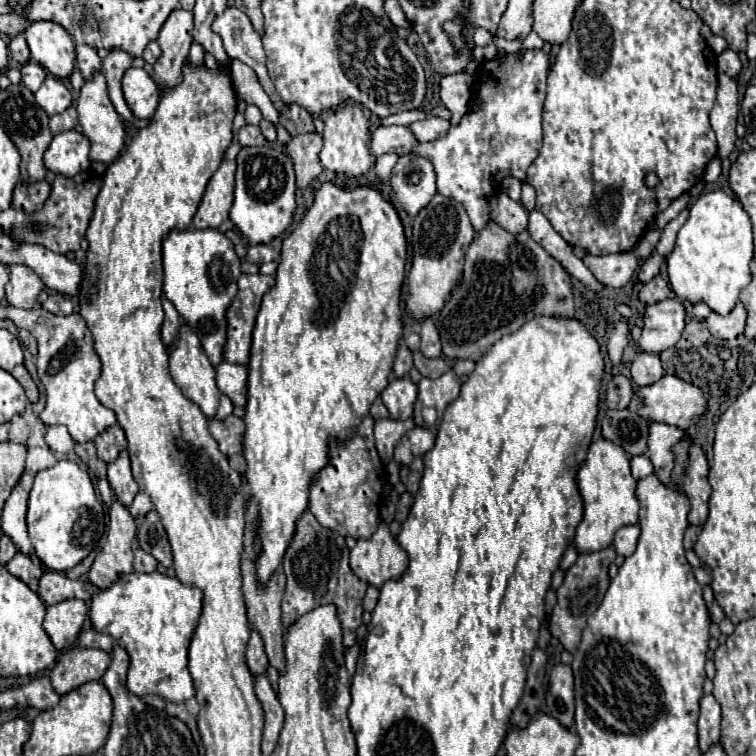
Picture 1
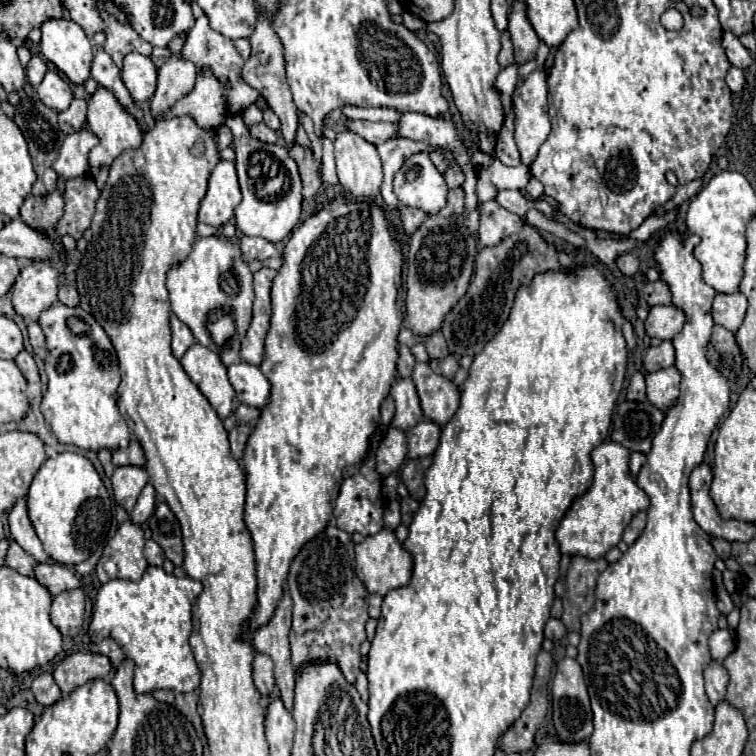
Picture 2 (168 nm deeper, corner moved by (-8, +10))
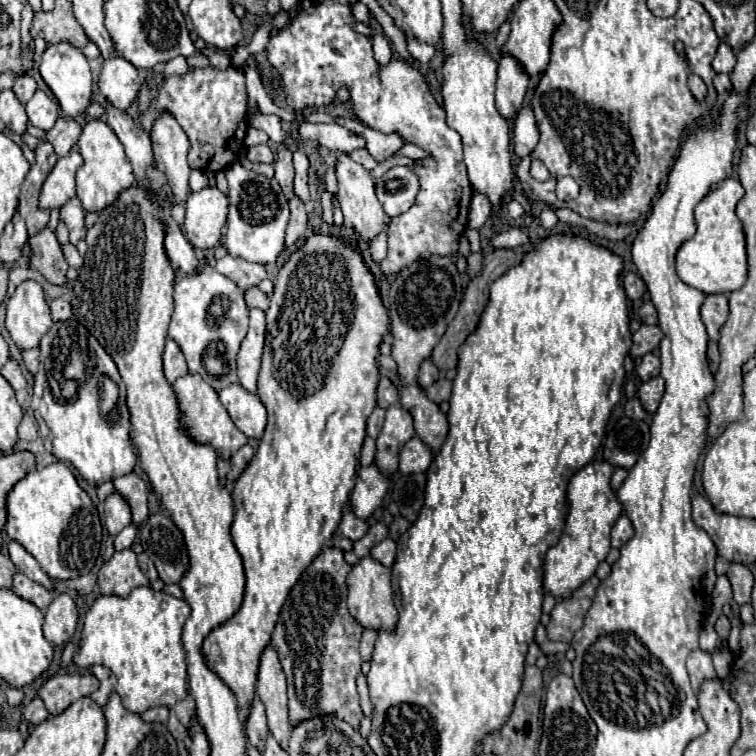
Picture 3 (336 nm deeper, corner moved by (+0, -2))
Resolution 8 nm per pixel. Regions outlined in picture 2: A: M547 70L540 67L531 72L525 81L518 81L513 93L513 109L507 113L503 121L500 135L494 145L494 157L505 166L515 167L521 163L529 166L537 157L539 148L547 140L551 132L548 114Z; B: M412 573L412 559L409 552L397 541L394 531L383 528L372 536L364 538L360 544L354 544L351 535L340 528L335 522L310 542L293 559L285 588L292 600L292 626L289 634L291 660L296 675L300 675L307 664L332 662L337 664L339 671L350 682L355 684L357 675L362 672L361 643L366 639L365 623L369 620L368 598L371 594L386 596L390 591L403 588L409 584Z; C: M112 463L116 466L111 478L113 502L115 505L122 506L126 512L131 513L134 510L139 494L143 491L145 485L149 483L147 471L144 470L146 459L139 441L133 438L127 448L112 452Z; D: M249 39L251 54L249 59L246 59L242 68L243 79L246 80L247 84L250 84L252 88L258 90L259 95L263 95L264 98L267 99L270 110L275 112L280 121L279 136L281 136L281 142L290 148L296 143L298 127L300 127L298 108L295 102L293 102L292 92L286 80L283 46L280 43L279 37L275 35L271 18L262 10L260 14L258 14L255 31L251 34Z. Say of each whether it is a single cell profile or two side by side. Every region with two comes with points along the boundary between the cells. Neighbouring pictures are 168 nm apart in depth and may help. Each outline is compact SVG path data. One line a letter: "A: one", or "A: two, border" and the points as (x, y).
A: two, border (513, 109), (515, 117), (513, 122), (513, 138), (520, 153), (521, 162)
B: two, border (355, 545), (353, 547), (354, 574), (370, 594)
C: two, border (116, 467), (120, 465), (136, 465), (143, 468)
D: one

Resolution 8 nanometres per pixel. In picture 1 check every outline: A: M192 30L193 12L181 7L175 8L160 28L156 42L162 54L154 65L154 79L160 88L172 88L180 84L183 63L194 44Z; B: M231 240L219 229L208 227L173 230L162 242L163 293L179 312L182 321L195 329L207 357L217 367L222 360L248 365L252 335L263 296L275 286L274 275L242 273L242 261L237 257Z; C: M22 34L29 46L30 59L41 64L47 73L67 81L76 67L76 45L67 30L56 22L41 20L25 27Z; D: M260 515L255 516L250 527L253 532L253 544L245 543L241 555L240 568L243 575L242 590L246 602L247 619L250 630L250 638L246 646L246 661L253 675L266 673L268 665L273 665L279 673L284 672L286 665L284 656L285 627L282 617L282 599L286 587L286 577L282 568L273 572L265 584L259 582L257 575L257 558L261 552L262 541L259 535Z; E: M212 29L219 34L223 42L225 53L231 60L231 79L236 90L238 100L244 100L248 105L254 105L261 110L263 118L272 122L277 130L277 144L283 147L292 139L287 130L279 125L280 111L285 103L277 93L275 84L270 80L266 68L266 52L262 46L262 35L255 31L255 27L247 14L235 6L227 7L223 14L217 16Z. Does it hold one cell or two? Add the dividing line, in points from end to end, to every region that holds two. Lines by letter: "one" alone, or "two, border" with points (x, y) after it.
A: one
B: two, border (241, 272), (237, 279), (237, 291), (225, 313), (226, 333), (222, 347), (224, 358)
C: one
D: two, border (252, 628), (258, 632), (263, 642), (264, 652), (269, 664)
E: two, border (231, 61), (238, 59), (254, 72), (262, 89), (279, 111)

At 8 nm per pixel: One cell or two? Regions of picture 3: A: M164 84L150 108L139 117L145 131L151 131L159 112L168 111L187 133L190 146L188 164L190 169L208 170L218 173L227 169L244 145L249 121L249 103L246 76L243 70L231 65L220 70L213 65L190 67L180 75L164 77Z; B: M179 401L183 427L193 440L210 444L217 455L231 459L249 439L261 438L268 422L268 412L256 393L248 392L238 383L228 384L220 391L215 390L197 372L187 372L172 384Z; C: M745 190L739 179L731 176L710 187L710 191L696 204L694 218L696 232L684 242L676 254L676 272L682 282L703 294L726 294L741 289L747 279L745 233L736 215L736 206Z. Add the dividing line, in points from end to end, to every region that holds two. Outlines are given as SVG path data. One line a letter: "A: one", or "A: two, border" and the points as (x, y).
A: one
B: two, border (218, 391), (218, 398), (230, 419), (248, 437)
C: one

